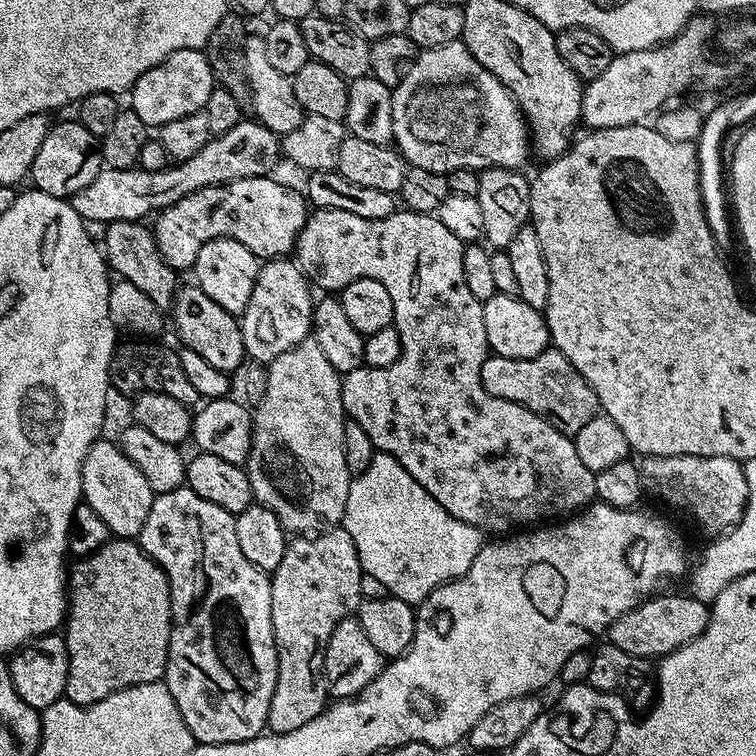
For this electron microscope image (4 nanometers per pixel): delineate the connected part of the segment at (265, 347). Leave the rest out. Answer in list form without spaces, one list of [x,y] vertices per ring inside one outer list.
[[[277,258],[261,263],[258,278],[254,282],[254,291],[250,293],[250,302],[246,306],[243,316],[239,317],[242,342],[249,361],[267,366],[272,363],[274,358],[278,358],[278,354],[286,354],[286,350],[298,346],[298,342],[309,339],[314,307],[314,295],[312,296],[311,291],[313,292],[310,281],[295,259]]]

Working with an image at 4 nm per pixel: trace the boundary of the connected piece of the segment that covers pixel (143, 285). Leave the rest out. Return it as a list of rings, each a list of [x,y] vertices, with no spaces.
[[[116,220],[108,225],[106,238],[102,243],[105,261],[119,279],[130,282],[146,294],[154,306],[161,310],[171,309],[172,301],[176,299],[178,283],[177,269],[171,268],[156,245],[156,233],[147,223],[138,220]]]

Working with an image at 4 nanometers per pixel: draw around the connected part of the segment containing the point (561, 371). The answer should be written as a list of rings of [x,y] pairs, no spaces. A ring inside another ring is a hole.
[[[546,350],[534,358],[506,358],[489,354],[482,362],[481,382],[487,394],[538,414],[550,422],[550,426],[573,438],[582,426],[586,426],[586,422],[590,422],[590,418],[600,412],[598,394],[594,394],[590,382],[586,382],[586,378],[570,366],[568,359],[555,350]]]

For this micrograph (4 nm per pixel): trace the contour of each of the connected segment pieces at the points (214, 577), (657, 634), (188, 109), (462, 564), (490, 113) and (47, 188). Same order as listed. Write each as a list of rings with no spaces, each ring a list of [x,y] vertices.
[[[181,486],[153,495],[150,514],[146,514],[146,526],[142,526],[138,543],[140,549],[163,570],[170,586],[170,602],[172,603],[172,629],[170,630],[170,646],[168,647],[168,665],[164,671],[163,683],[168,685],[170,694],[197,744],[229,744],[242,742],[265,731],[268,723],[268,711],[272,695],[276,689],[276,639],[272,629],[272,582],[269,573],[262,571],[254,562],[249,562],[246,554],[238,546],[238,534],[234,534],[236,518],[233,513],[222,510],[222,506],[214,506],[214,502],[206,502],[206,498],[198,498],[194,490]]]
[[[657,594],[643,600],[634,610],[626,610],[608,627],[607,643],[626,650],[626,654],[634,654],[638,658],[655,661],[657,658],[668,656],[674,650],[686,646],[708,625],[709,605],[698,602],[690,594],[684,596],[664,596]]]
[[[201,49],[174,50],[162,62],[158,62],[158,66],[150,66],[150,70],[146,70],[146,74],[139,76],[132,84],[130,111],[138,114],[138,118],[142,118],[149,129],[159,130],[168,122],[177,121],[195,112],[203,112],[215,87],[216,78]]]
[[[377,452],[370,466],[353,479],[342,526],[354,539],[361,571],[382,582],[389,595],[410,605],[419,604],[437,586],[464,576],[484,544],[480,529],[446,514],[400,463],[384,452]]]
[[[460,40],[446,46],[423,49],[410,66],[406,78],[392,89],[394,102],[395,147],[403,154],[413,168],[443,172],[455,168],[514,168],[523,169],[530,157],[530,133],[524,122],[524,115],[516,105],[516,99],[508,93],[506,86],[486,66],[482,66],[470,54]]]
[[[69,118],[49,127],[46,139],[32,163],[30,184],[37,192],[70,198],[78,190],[82,190],[82,186],[90,186],[90,182],[94,182],[103,167],[105,162],[100,153],[100,140],[90,134],[90,130],[86,130],[86,126],[82,126],[79,120]]]

